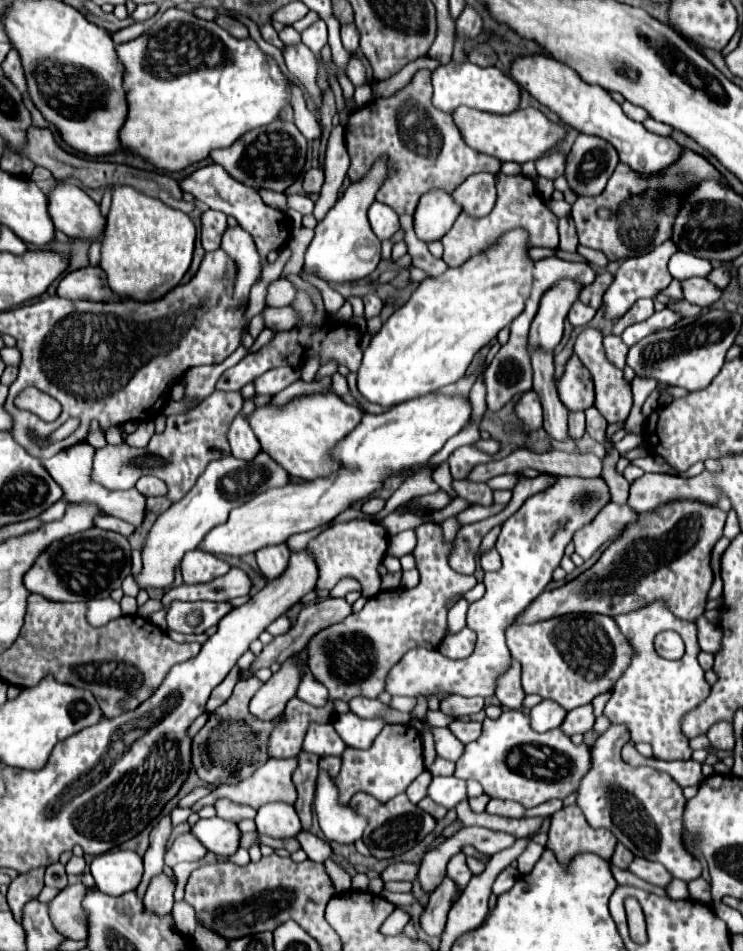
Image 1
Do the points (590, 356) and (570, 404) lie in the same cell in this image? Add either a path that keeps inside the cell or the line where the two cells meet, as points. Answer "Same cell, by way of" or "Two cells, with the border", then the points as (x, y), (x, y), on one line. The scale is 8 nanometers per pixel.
Two cells, with the border (575, 353), (581, 359), (583, 366), (590, 372), (590, 375), (592, 376), (595, 391), (594, 407)

